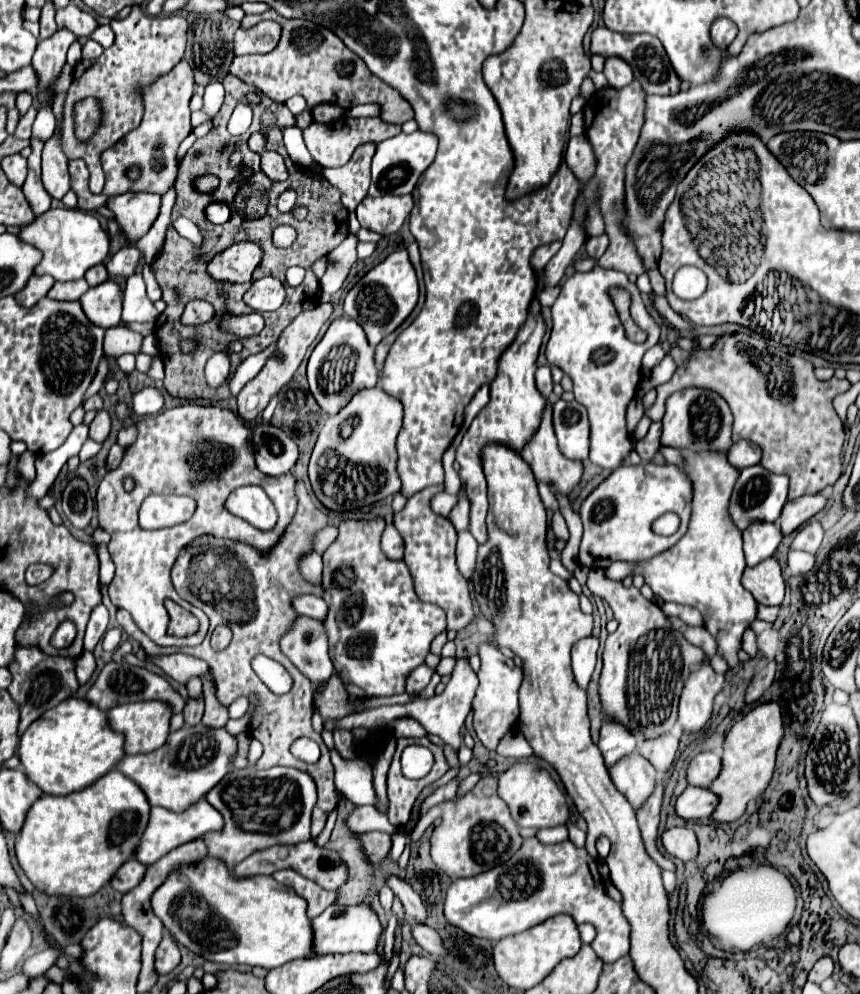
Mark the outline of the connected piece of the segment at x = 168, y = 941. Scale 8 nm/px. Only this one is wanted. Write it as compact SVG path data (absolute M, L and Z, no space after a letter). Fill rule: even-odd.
M164 932L164 938L156 950L154 970L158 972L158 976L164 976L164 974L172 972L178 964L180 964L180 950L178 950L176 942L172 940L172 936L168 932Z

